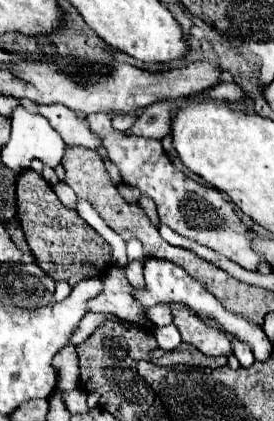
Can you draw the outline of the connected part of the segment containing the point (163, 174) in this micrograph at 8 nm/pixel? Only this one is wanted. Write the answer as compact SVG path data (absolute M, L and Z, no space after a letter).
M94 113L86 119L90 123L90 129L94 129L94 133L98 133L104 139L102 145L106 147L110 161L120 169L122 181L126 181L132 187L138 187L142 195L154 199L160 223L168 225L172 231L186 239L214 249L216 253L228 257L230 261L238 263L248 271L258 269L258 255L250 249L250 239L254 237L254 233L244 223L240 223L236 211L230 207L228 201L224 201L224 197L216 189L198 185L182 171L178 171L166 157L160 141L144 137L126 137L124 133L112 129L110 113Z

